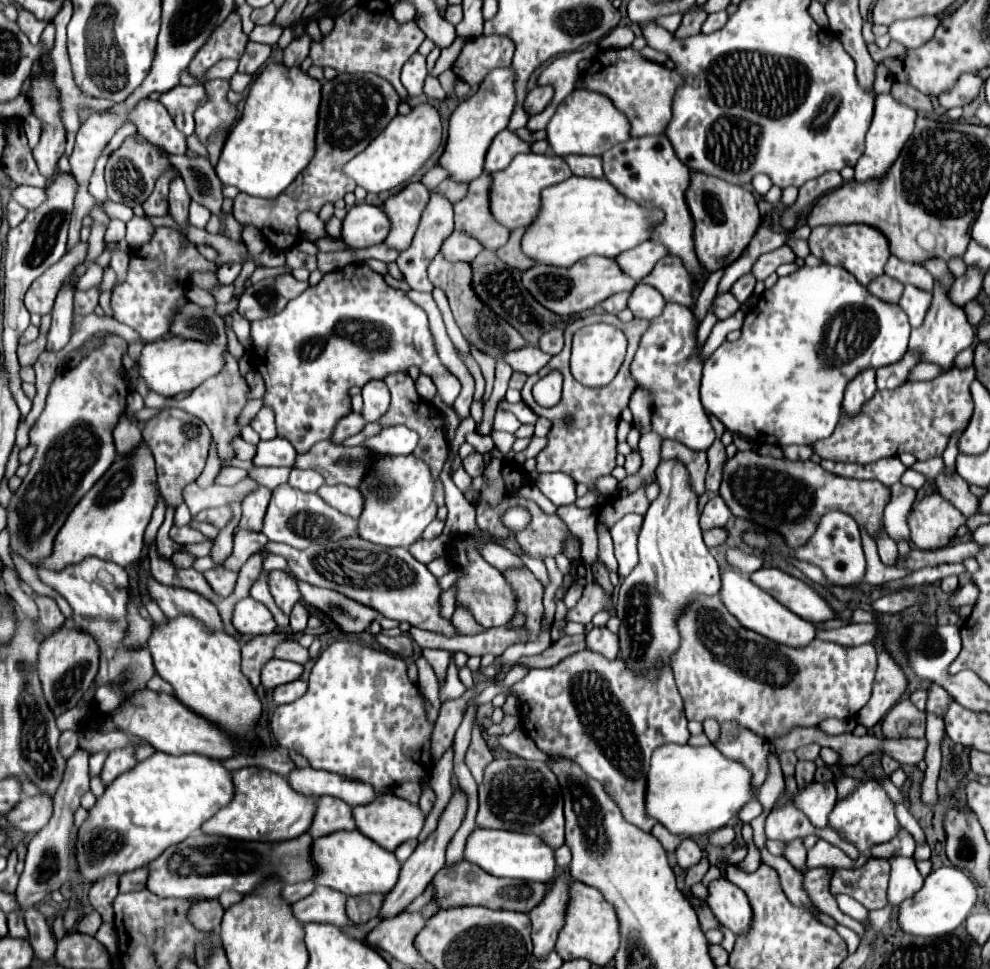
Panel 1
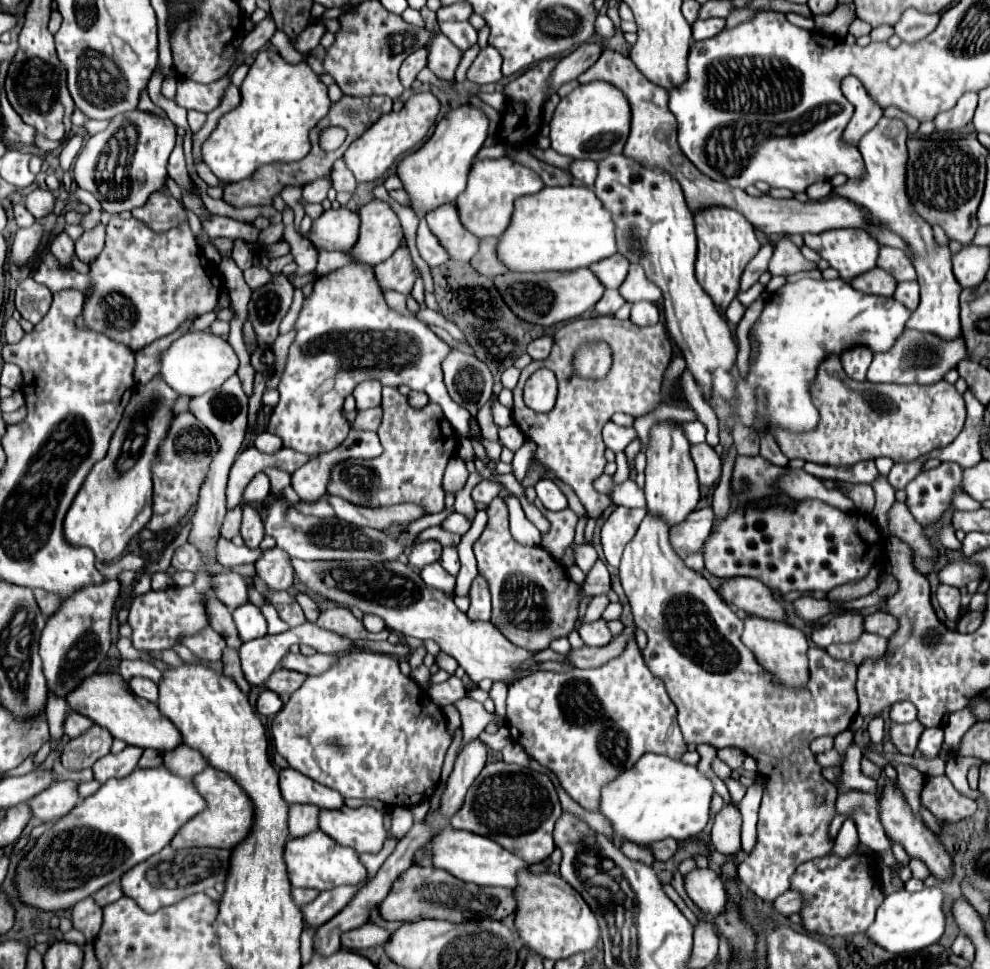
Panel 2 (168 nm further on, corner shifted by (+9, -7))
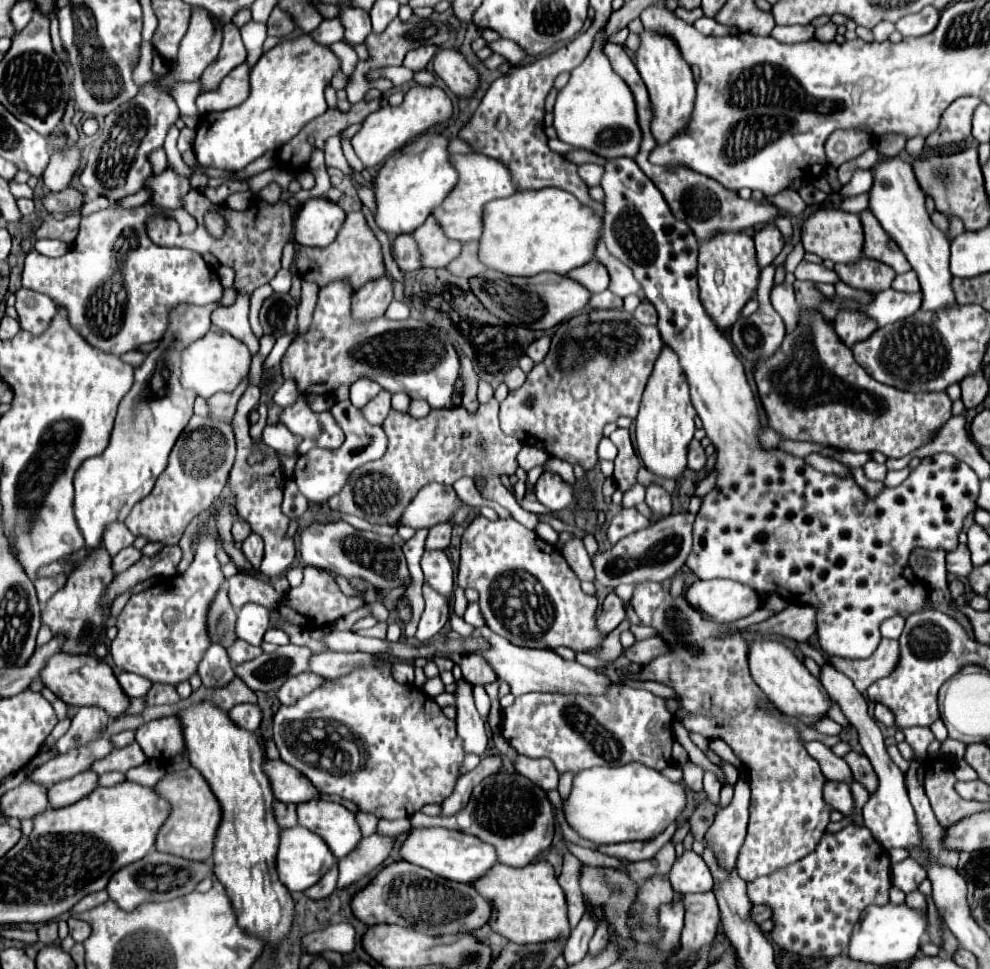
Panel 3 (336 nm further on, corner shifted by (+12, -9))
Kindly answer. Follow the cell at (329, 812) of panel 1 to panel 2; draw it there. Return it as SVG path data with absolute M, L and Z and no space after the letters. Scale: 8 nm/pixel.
M289 805L289 833L291 837L303 837L315 829L317 825L319 807L307 807L307 805Z

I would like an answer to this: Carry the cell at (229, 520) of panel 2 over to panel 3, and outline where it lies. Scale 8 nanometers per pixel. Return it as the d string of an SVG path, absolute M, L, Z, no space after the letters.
M236 519L234 525L232 525L232 535L234 535L236 543L242 543L250 535L250 531L252 531L250 525L246 521L242 521L242 519Z

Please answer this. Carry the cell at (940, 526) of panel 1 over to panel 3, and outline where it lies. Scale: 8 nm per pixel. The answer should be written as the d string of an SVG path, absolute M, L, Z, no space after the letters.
M958 545L952 553L948 553L948 569L956 577L966 577L970 573L972 561L966 545Z

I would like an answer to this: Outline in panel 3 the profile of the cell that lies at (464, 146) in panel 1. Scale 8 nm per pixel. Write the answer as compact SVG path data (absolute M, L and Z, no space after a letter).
M428 131L386 159L374 179L378 203L376 225L382 231L396 235L416 231L426 221L426 217L432 215L432 209L436 209L444 201L444 197L452 193L458 173L450 161L448 145L450 137Z

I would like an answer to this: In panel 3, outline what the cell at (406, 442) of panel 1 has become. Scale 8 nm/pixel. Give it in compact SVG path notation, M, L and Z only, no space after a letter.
M340 401L336 403L330 413L334 415L336 423L344 429L346 441L342 443L342 447L328 451L328 449L312 449L310 453L298 457L298 463L294 467L294 481L300 489L300 493L310 501L310 503L324 503L328 501L332 495L336 495L342 485L346 483L346 477L360 465L372 461L372 459L380 459L386 451L386 435L382 431L382 427L370 425L360 409L356 409L350 401Z

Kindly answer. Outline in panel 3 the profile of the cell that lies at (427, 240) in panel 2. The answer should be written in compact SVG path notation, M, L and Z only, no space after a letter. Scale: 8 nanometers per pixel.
M410 233L396 237L394 255L396 255L396 263L398 263L400 271L404 271L404 273L416 271L422 267L420 265L420 249L416 249L416 241Z

